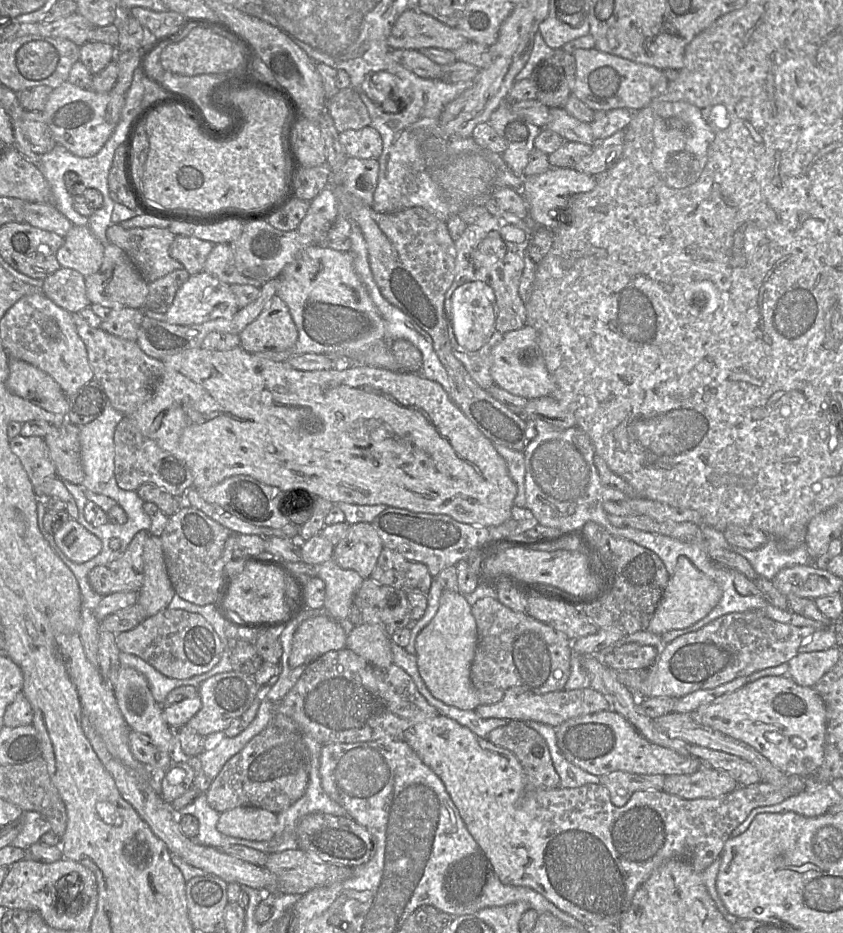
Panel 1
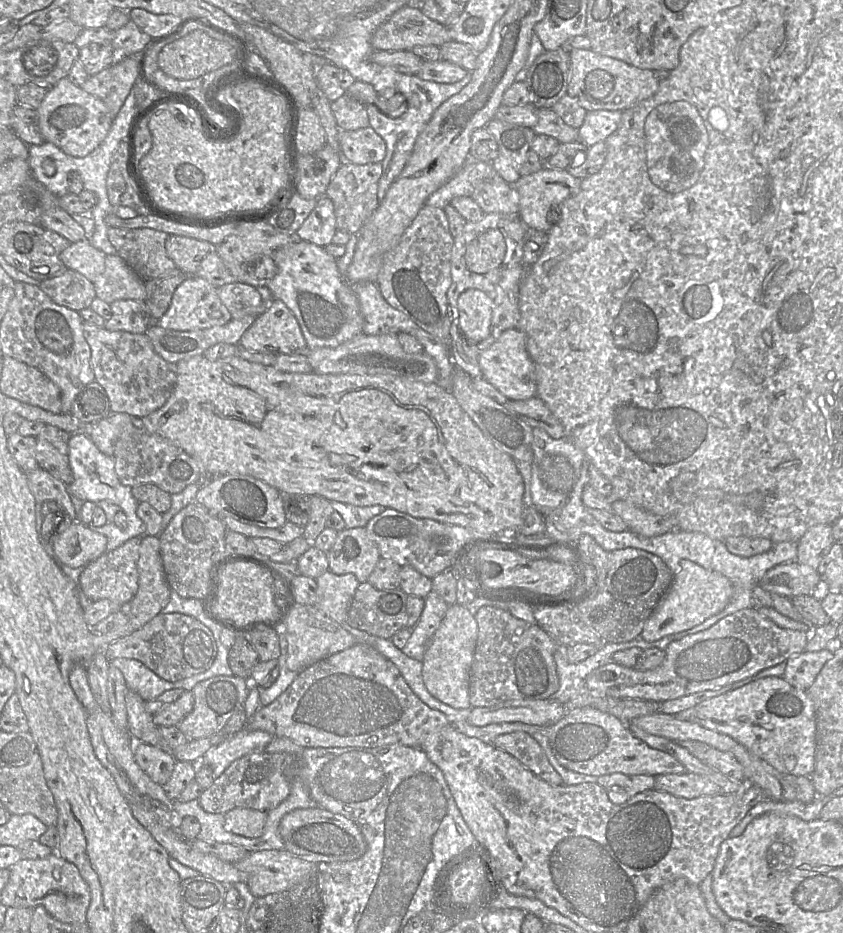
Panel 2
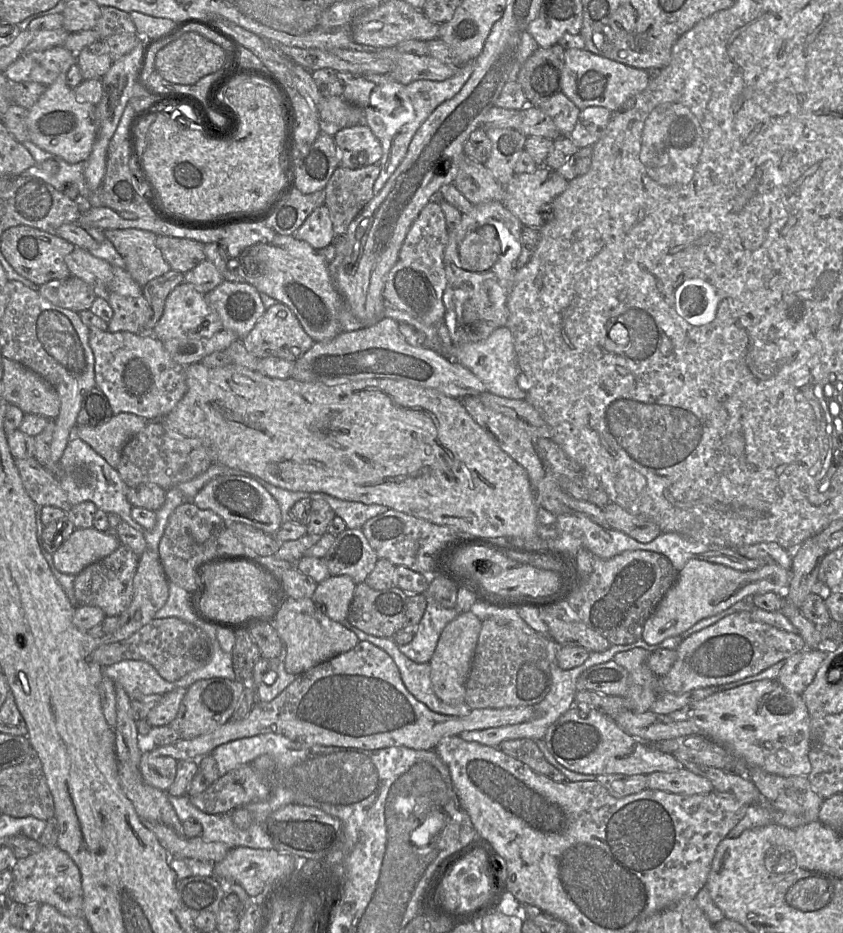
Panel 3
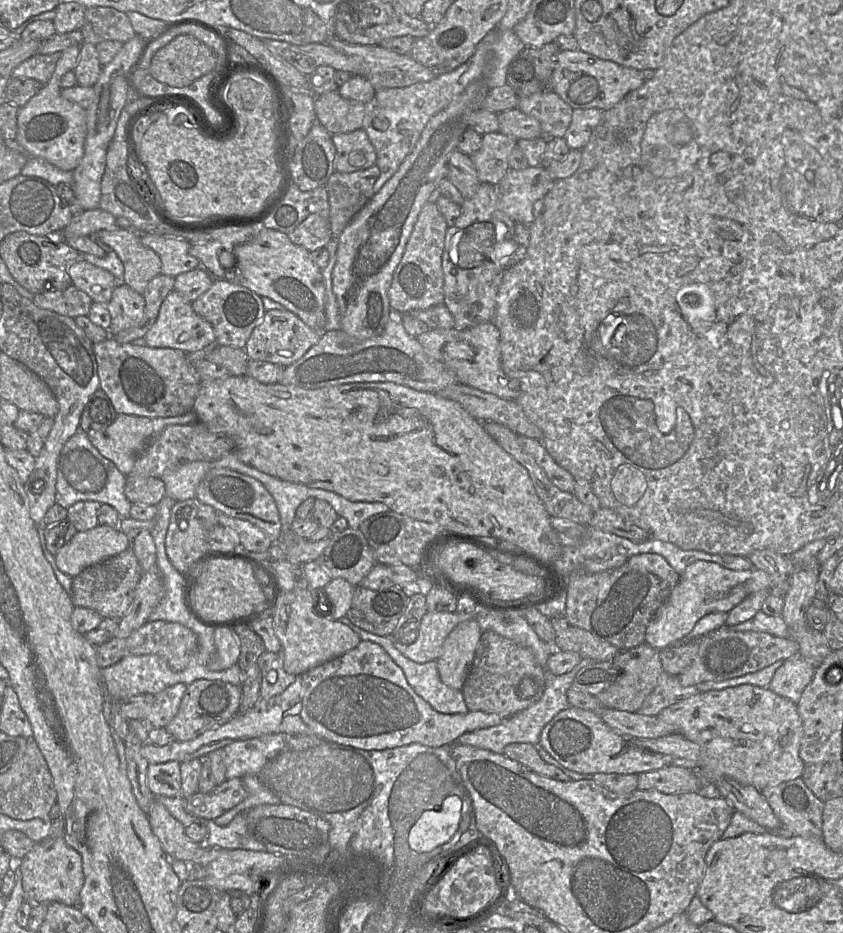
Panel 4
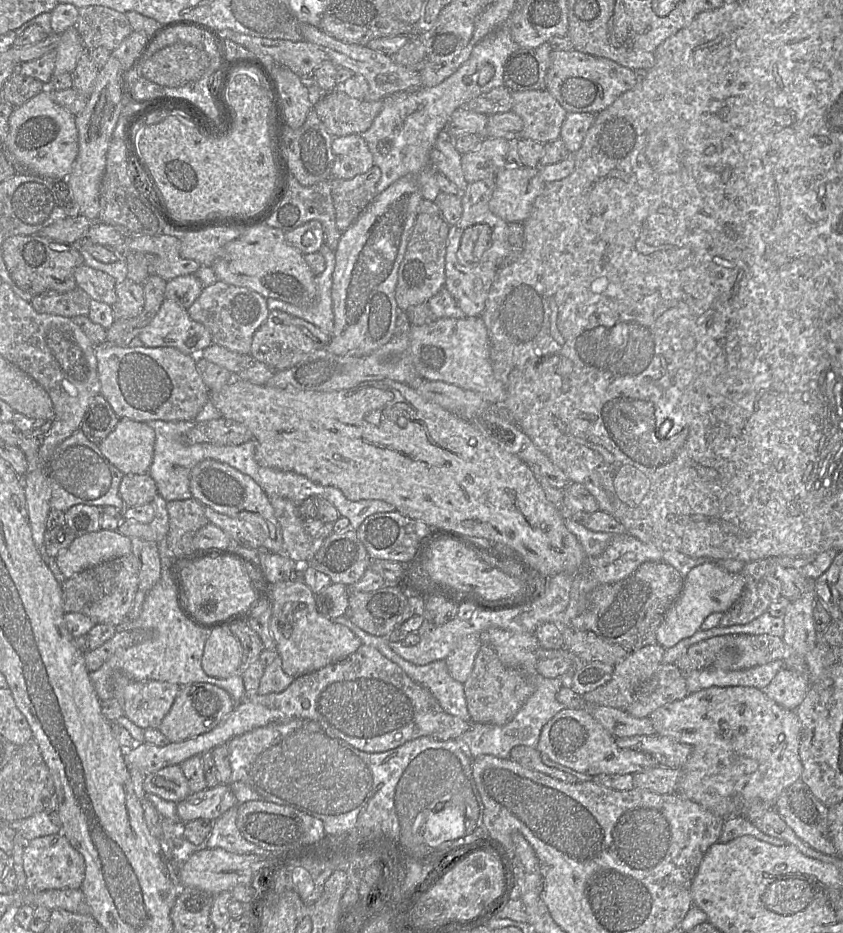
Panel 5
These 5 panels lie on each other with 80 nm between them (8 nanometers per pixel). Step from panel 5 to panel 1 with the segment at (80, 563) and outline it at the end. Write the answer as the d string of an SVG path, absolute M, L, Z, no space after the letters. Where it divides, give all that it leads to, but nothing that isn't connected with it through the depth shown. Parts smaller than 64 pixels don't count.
M72 518L53 537L64 555L78 564L91 560L102 550L102 541Z

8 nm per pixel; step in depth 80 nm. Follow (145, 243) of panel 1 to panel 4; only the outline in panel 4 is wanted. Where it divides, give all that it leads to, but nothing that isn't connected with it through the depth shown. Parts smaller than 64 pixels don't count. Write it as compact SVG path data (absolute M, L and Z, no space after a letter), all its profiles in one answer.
M134 229L101 230L98 238L110 246L124 265L121 283L143 295L150 280L161 274L159 255L141 242Z

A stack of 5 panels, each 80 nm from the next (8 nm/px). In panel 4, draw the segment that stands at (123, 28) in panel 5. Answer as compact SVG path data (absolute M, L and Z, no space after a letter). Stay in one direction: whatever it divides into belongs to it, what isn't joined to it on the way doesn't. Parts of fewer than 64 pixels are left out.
M87 7L80 32L83 43L94 45L109 40L125 43L136 36L127 14L112 7Z

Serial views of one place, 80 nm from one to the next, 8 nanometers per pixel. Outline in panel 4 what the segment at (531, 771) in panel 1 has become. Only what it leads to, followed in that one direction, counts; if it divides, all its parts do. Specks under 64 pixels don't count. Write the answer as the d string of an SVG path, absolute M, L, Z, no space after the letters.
M511 743L504 748L503 754L518 763L526 766L533 772L561 782L572 781L569 776L559 769L547 764L539 756L536 748L527 743Z

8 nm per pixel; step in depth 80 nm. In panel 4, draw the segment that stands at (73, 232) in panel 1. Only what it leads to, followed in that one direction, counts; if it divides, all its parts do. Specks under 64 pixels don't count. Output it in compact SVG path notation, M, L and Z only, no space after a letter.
M82 258L68 268L72 284L89 295L93 302L107 305L118 281L114 275Z

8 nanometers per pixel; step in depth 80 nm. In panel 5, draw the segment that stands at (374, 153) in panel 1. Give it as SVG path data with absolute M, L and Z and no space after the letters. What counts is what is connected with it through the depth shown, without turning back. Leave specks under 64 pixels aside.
M360 134L333 137L332 151L332 178L349 180L374 166L373 155Z

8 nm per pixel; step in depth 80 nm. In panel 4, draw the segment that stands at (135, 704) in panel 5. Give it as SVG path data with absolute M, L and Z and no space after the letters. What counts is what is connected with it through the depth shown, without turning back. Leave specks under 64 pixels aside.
M177 683L154 695L154 703L143 722L149 728L164 728L176 715L187 685Z

